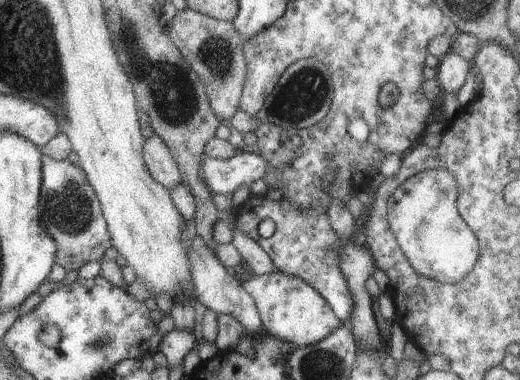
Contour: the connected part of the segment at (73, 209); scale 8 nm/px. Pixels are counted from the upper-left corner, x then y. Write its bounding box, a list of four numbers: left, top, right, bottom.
[38,155,112,272]

